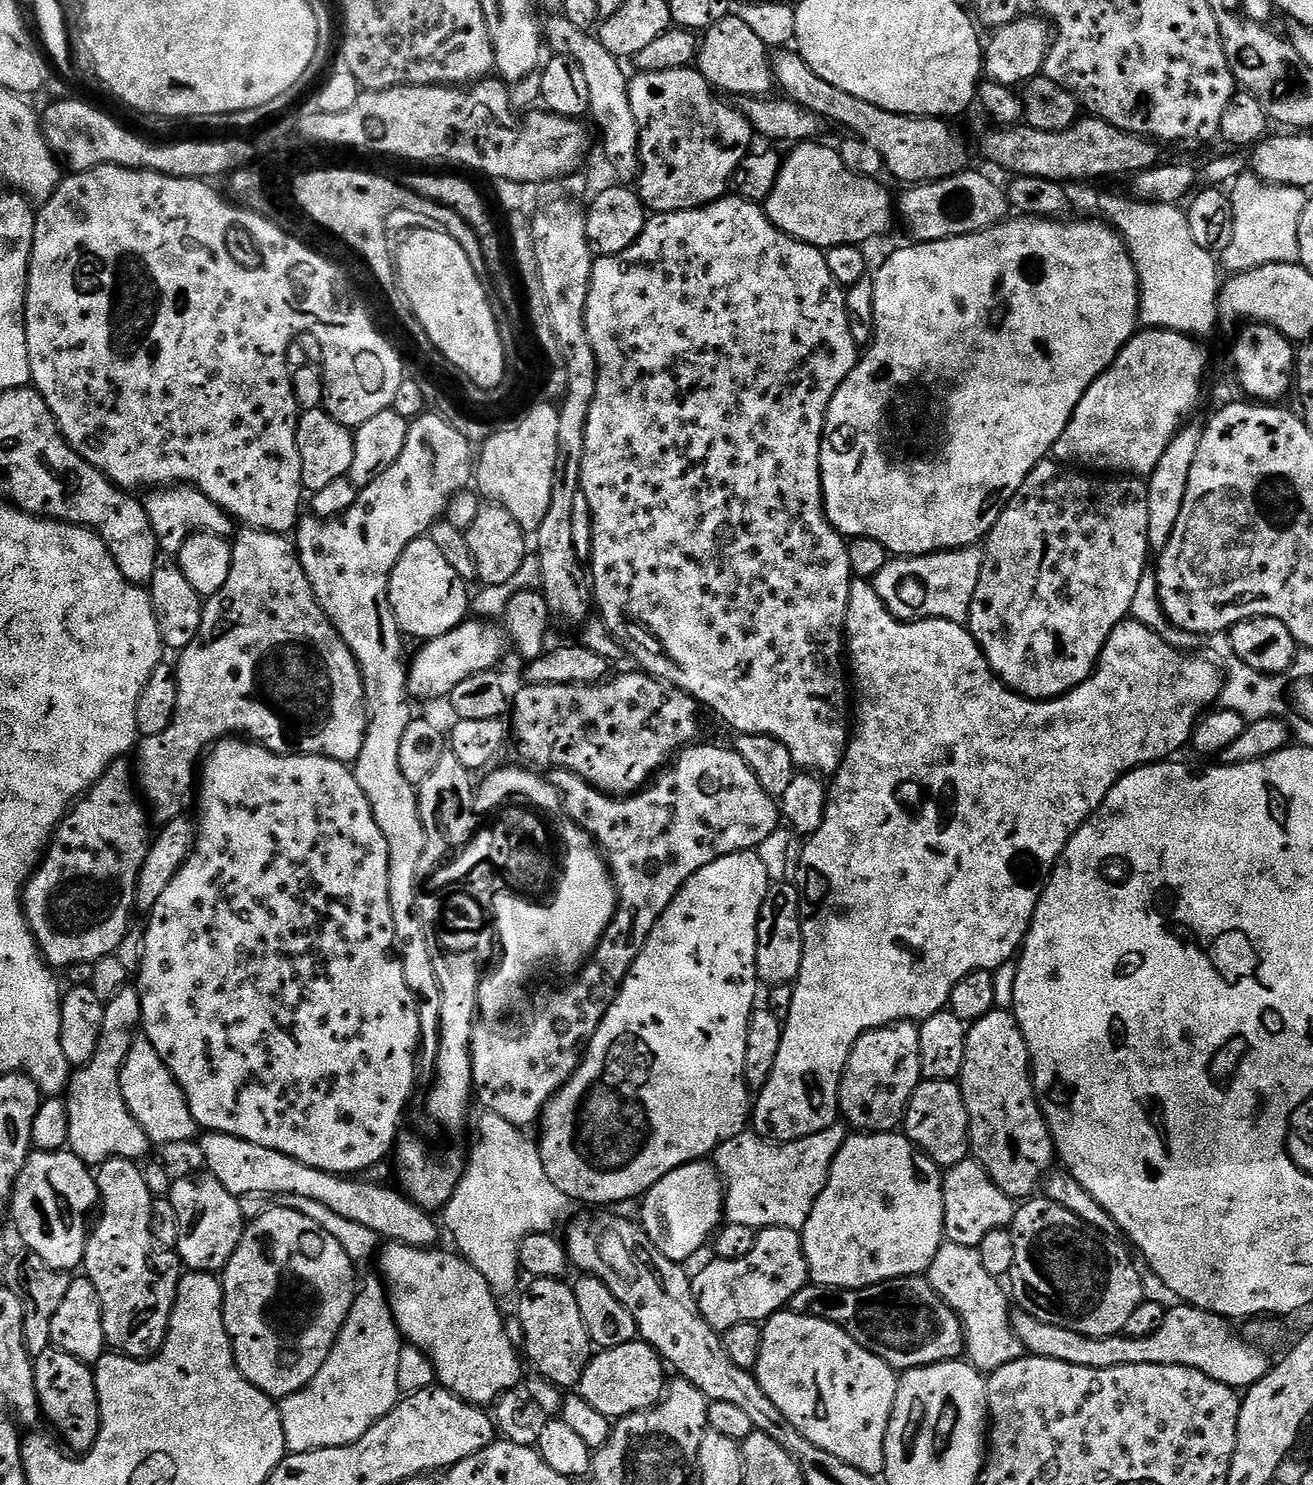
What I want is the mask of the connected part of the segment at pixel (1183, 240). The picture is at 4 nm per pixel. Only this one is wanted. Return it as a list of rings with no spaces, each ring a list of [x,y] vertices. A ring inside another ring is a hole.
[[[1084,186],[1080,193],[1075,193],[1073,197],[1073,205],[1081,208],[1081,213],[1084,214],[1099,214],[1107,223],[1111,224],[1117,232],[1120,233],[1121,238],[1124,240],[1124,245],[1128,248],[1130,258],[1134,262],[1136,267],[1136,273],[1138,274],[1138,282],[1140,283],[1140,314],[1138,317],[1139,323],[1143,325],[1145,329],[1161,328],[1162,330],[1170,330],[1171,332],[1180,332],[1184,336],[1190,336],[1193,338],[1205,338],[1212,331],[1215,330],[1216,324],[1220,320],[1220,305],[1218,303],[1220,299],[1220,289],[1222,287],[1222,272],[1218,267],[1218,260],[1215,255],[1206,250],[1202,250],[1202,246],[1198,246],[1198,242],[1194,242],[1194,230],[1192,229],[1192,223],[1188,220],[1187,211],[1177,208],[1175,204],[1147,204],[1144,200],[1137,200],[1131,195],[1125,194],[1125,196],[1119,196],[1116,192],[1099,192],[1099,187],[1096,186]]]

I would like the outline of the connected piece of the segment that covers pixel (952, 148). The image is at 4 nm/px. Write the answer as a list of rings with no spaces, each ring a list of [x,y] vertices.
[[[780,50],[772,56],[772,75],[787,99],[818,114],[829,125],[837,124],[845,128],[845,133],[870,142],[870,146],[882,154],[885,169],[889,173],[892,171],[898,179],[905,180],[905,185],[933,184],[936,180],[956,176],[969,167],[968,144],[962,137],[956,136],[947,119],[903,116],[882,110],[862,98],[854,98],[854,94],[846,94],[846,90],[830,86],[826,78],[818,78],[818,74],[810,70],[808,63],[795,50]]]

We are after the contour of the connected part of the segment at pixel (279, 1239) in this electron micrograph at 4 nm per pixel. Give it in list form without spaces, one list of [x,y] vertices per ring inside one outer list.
[[[269,1207],[260,1217],[251,1221],[245,1227],[242,1238],[222,1273],[224,1321],[226,1322],[226,1330],[234,1350],[234,1358],[236,1359],[238,1370],[254,1387],[262,1390],[270,1397],[283,1398],[302,1391],[312,1381],[314,1374],[318,1374],[318,1370],[322,1370],[322,1362],[326,1362],[326,1358],[330,1358],[330,1350],[334,1346],[334,1342],[338,1338],[338,1334],[342,1330],[342,1326],[356,1301],[356,1293],[358,1291],[356,1268],[357,1265],[350,1258],[350,1254],[346,1254],[346,1250],[342,1250],[342,1242],[338,1242],[338,1238],[334,1238],[334,1234],[330,1234],[322,1225],[314,1222],[314,1218],[306,1218],[306,1214],[298,1214],[294,1209]]]

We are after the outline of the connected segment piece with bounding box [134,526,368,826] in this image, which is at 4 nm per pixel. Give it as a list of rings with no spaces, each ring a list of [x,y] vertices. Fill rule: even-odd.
[[[244,526],[237,531],[231,546],[232,565],[229,578],[220,592],[207,597],[202,626],[198,630],[196,643],[179,653],[180,665],[177,663],[174,668],[178,682],[178,706],[174,706],[174,718],[170,726],[162,730],[162,734],[143,737],[134,749],[134,757],[136,756],[134,779],[150,809],[151,819],[155,823],[157,820],[157,825],[160,826],[185,815],[191,804],[193,807],[198,796],[198,769],[209,749],[225,738],[236,738],[243,734],[253,742],[266,742],[267,748],[279,756],[329,756],[347,765],[351,765],[358,758],[358,754],[362,754],[368,729],[368,710],[364,703],[364,678],[360,672],[360,663],[316,600],[314,590],[310,586],[310,578],[306,578],[306,570],[302,570],[302,562],[296,554],[295,543],[287,535],[278,532],[260,532],[256,528]]]

